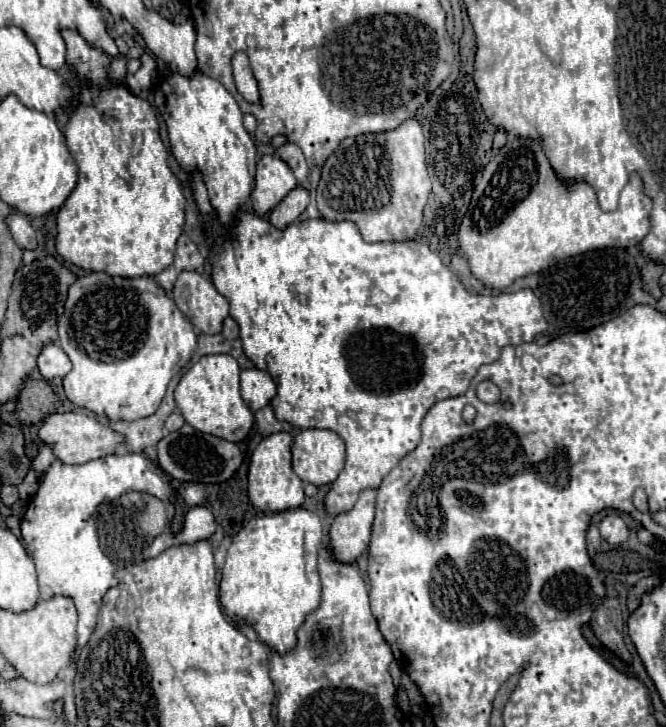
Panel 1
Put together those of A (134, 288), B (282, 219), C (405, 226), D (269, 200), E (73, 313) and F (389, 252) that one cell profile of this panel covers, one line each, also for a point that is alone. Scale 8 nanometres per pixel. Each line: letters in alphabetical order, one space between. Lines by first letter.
A E
B
C
D
F

